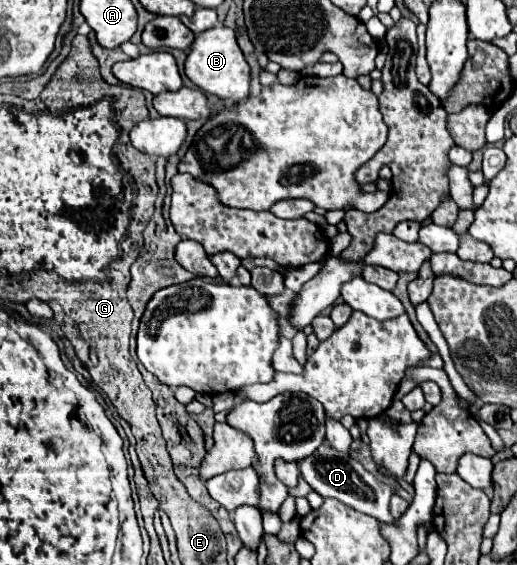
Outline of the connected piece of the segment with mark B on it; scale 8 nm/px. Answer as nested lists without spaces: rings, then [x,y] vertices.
[[[215,26],[213,30],[195,36],[195,42],[185,60],[185,74],[203,92],[215,94],[219,98],[231,98],[235,104],[249,96],[251,70],[241,48],[237,46],[235,32],[227,26]]]

